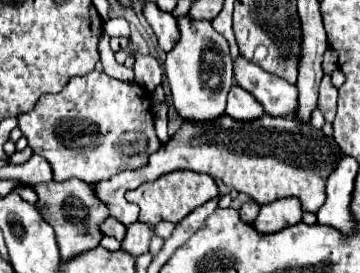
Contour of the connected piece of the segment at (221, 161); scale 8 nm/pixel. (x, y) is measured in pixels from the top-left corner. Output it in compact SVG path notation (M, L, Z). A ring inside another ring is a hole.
M263 115L259 119L259 131L257 121L239 123L231 121L231 117L219 119L219 123L215 123L215 127L207 127L207 131L183 121L177 135L151 155L151 163L147 163L147 167L139 171L123 171L103 183L95 183L93 193L107 205L111 217L119 219L123 225L131 225L139 217L139 207L129 205L125 199L127 191L141 183L159 179L169 171L191 169L195 173L207 173L213 179L221 179L227 187L247 193L259 205L283 197L297 197L303 211L315 213L325 203L325 181L341 157L343 155L333 137L325 137L321 129L299 123L291 117Z

